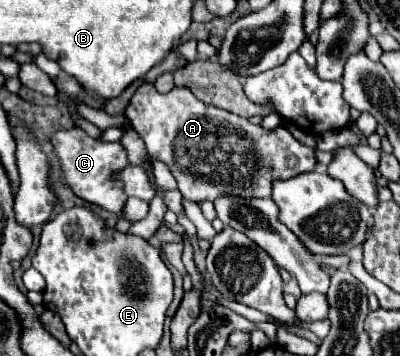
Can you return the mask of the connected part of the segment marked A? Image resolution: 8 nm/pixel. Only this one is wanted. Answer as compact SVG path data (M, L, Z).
M152 83L140 85L126 107L126 121L146 143L146 163L166 163L178 181L178 191L192 203L216 201L222 195L270 197L274 167L268 153L284 135L294 141L286 127L266 131L240 115L198 101L188 87L174 87L162 95Z

